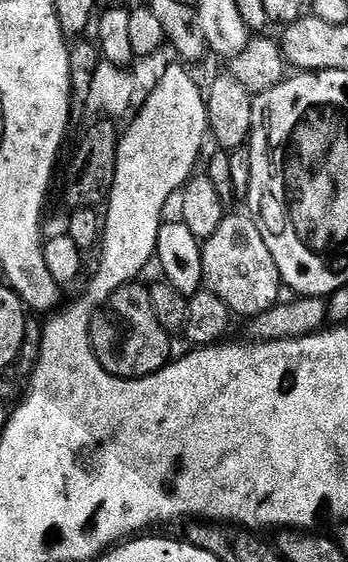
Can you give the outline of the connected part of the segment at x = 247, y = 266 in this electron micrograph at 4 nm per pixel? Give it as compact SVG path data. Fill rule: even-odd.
M228 212L217 231L202 242L203 284L230 307L232 314L253 319L280 304L281 282L259 225L254 216L246 216Z

